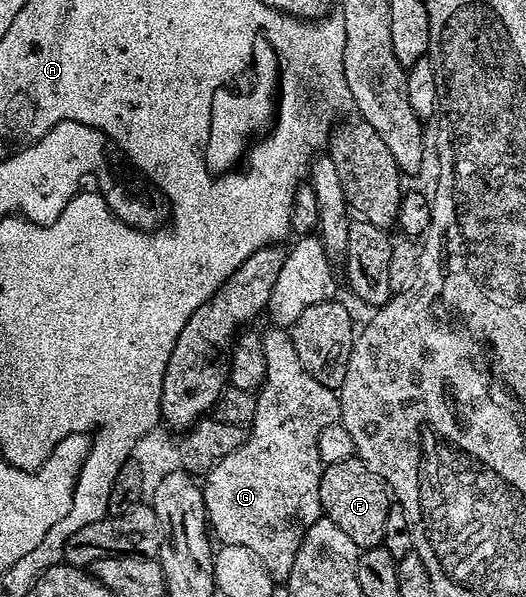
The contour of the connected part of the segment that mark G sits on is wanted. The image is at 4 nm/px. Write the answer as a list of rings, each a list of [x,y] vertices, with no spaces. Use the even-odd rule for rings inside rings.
[[[269,328],[261,331],[260,337],[266,361],[266,378],[257,391],[258,407],[254,421],[248,427],[246,443],[236,452],[228,452],[204,476],[201,483],[206,517],[213,537],[219,543],[231,546],[240,544],[256,554],[260,564],[268,570],[275,580],[290,577],[296,552],[312,524],[323,517],[320,504],[320,480],[323,465],[318,451],[320,432],[342,417],[342,409],[335,391],[328,389],[316,376],[308,376],[304,364],[296,356],[289,333],[282,328]]]

